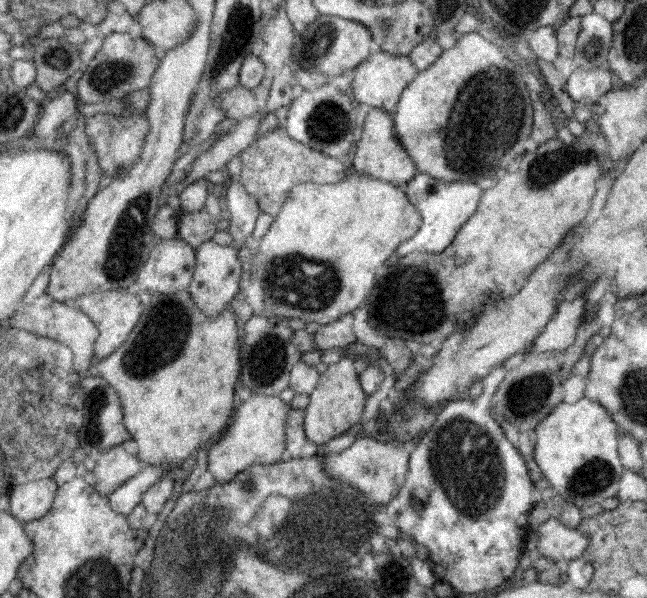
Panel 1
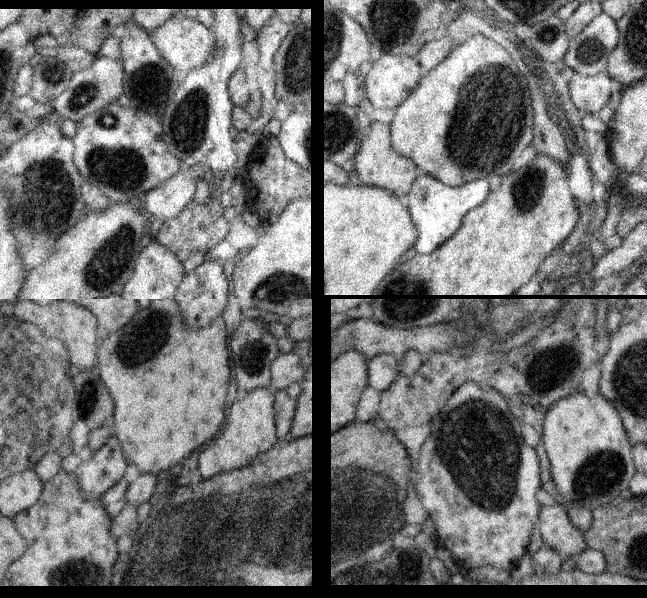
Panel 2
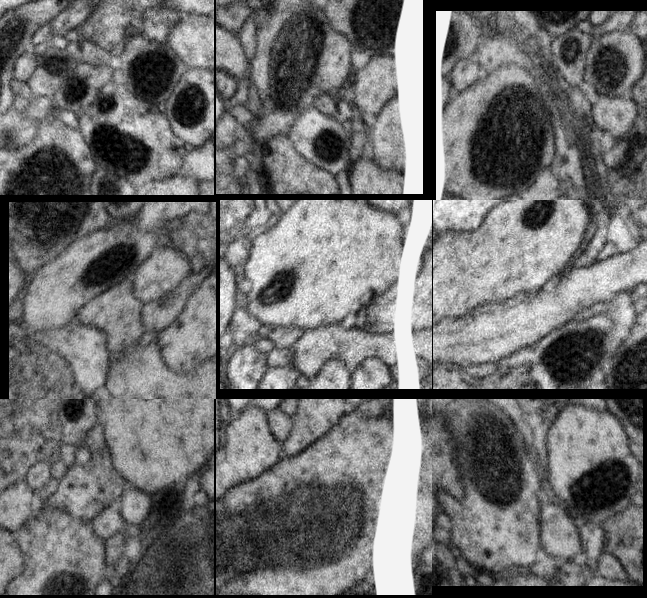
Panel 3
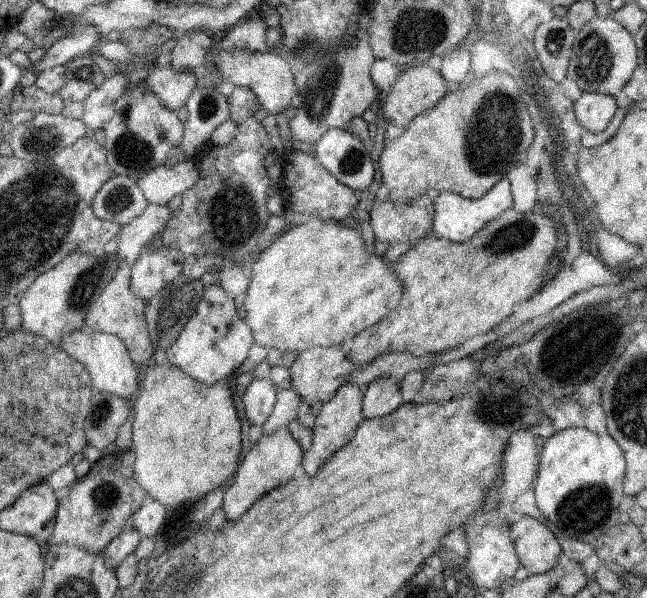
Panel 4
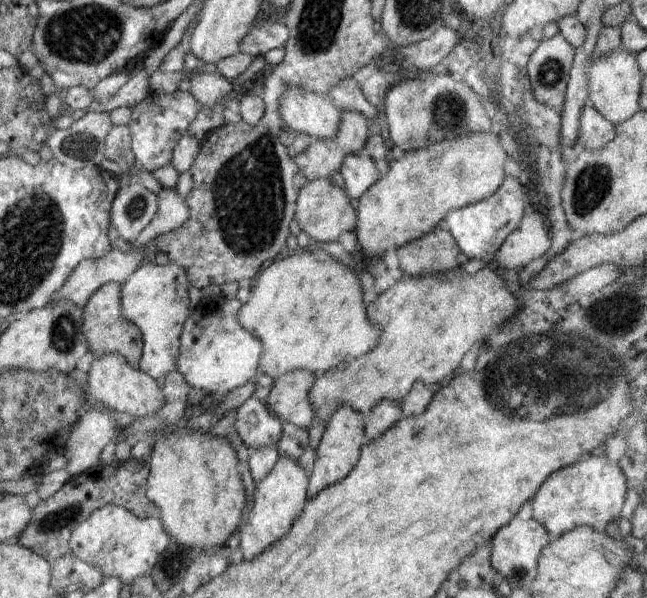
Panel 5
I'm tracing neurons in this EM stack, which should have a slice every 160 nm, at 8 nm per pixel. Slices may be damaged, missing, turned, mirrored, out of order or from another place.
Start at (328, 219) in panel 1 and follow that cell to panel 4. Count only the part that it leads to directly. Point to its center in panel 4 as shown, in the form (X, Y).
(315, 287)

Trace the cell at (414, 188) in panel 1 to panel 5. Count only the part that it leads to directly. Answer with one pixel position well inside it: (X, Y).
(479, 229)

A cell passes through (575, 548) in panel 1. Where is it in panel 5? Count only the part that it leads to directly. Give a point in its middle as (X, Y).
(516, 549)

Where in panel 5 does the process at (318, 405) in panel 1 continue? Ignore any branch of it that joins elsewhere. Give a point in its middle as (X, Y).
(340, 449)

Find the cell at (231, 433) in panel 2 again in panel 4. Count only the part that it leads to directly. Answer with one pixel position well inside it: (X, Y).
(273, 462)

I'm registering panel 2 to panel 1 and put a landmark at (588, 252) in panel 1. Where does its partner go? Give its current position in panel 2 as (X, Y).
(587, 247)

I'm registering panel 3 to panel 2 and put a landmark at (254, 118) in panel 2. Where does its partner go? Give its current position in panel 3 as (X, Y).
(246, 102)

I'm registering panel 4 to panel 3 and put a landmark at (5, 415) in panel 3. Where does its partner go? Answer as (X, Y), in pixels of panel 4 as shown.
(30, 419)

